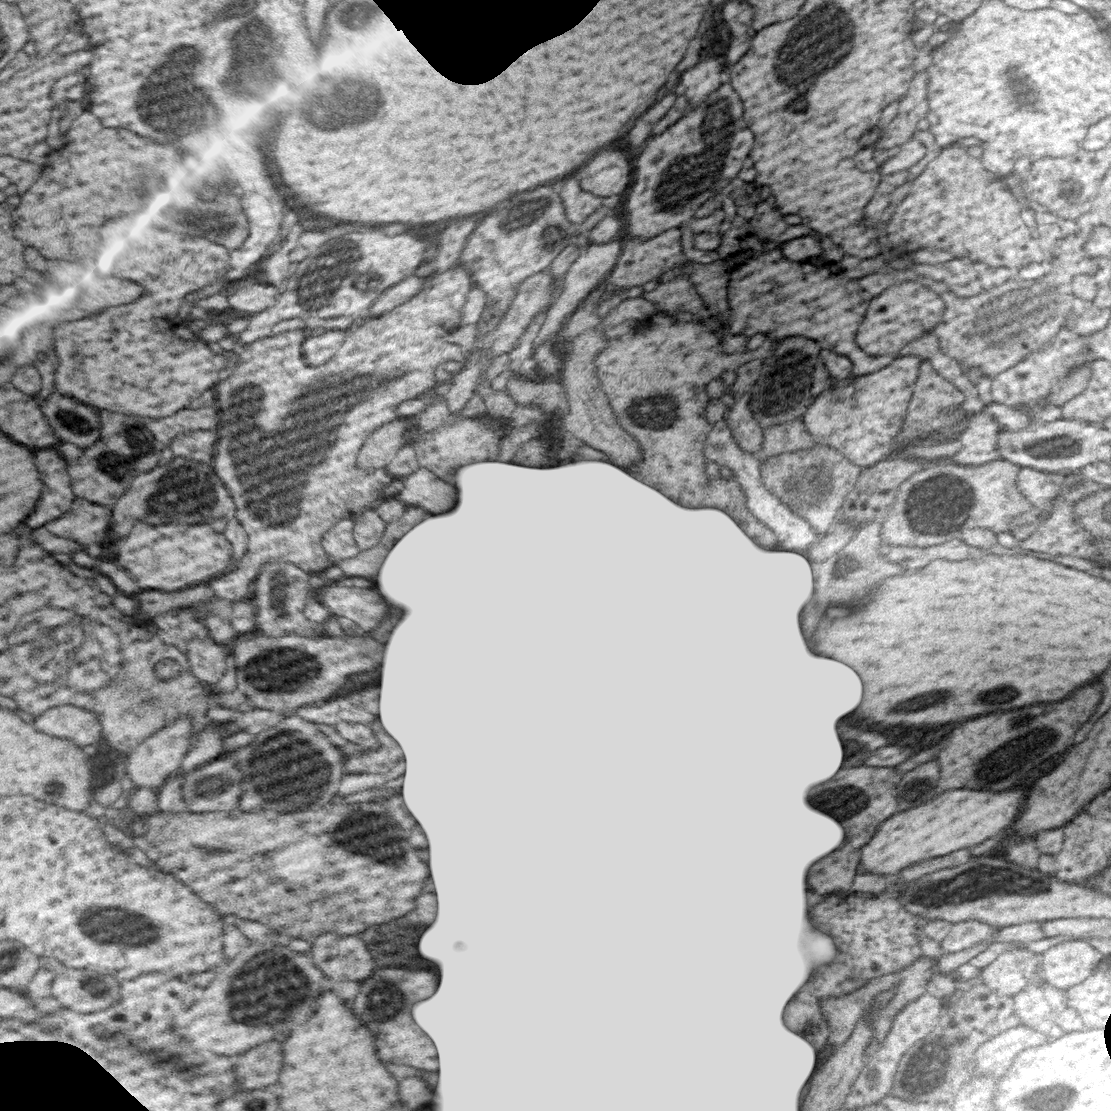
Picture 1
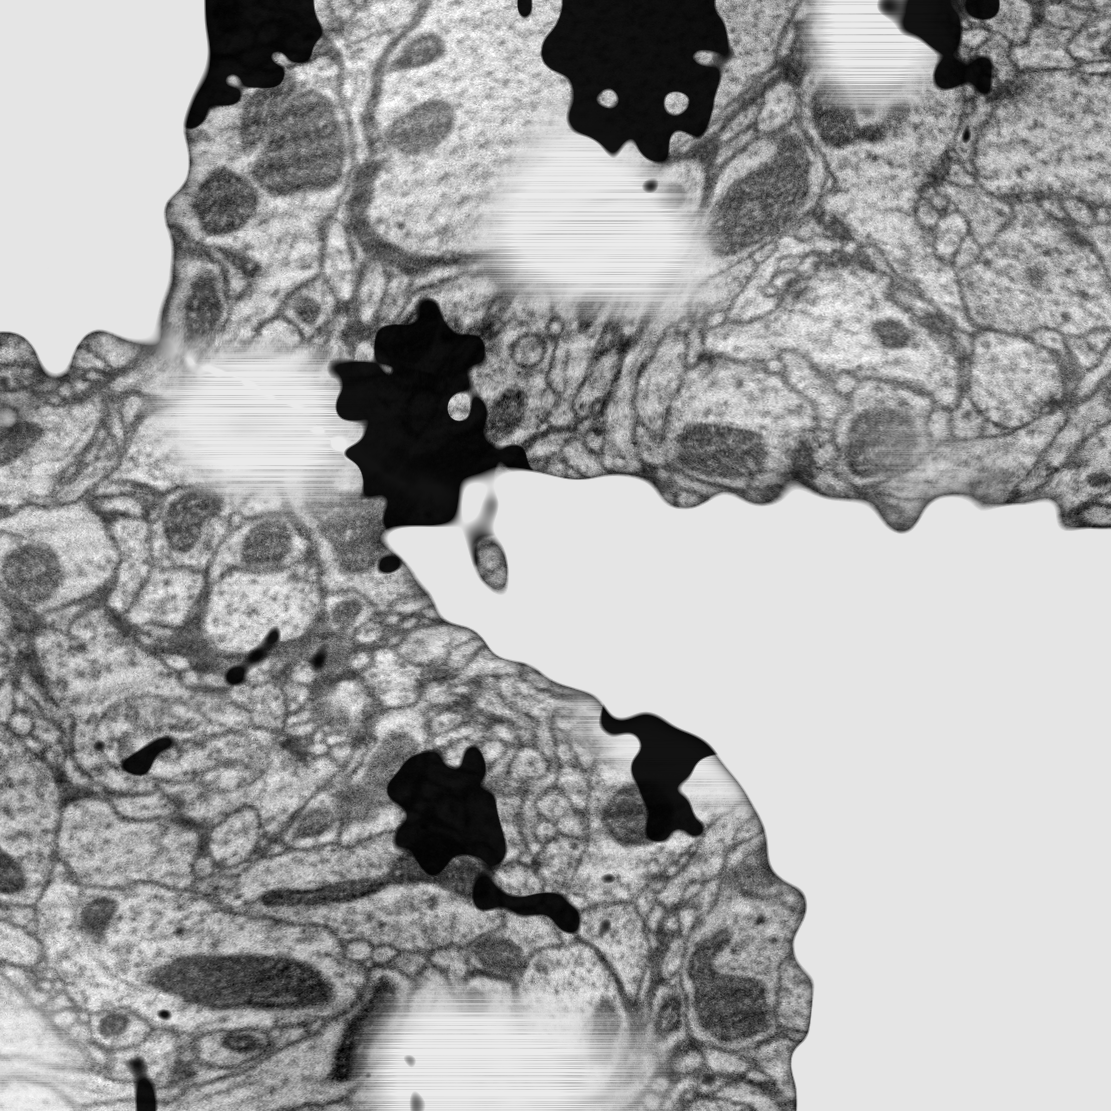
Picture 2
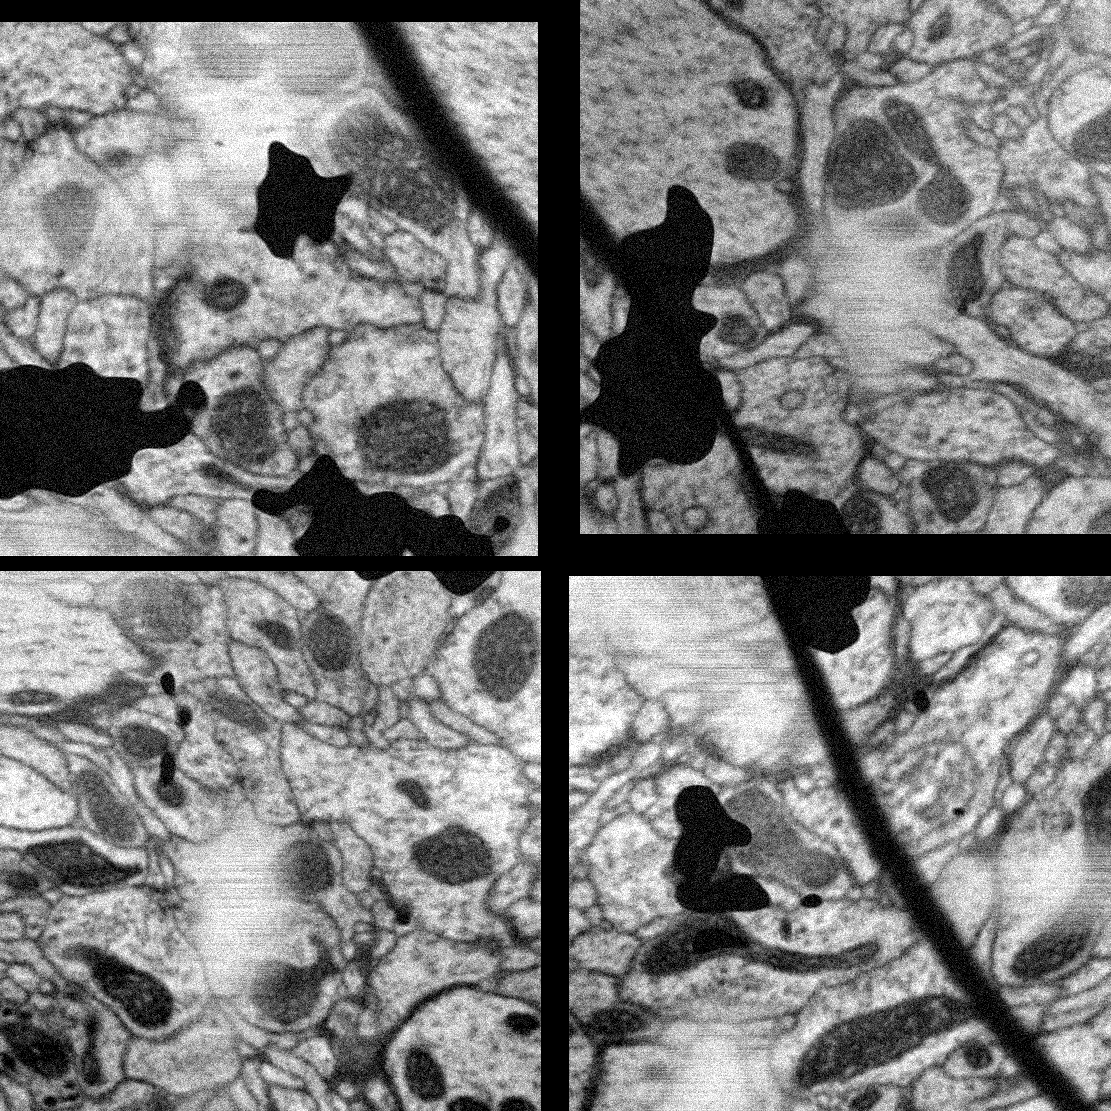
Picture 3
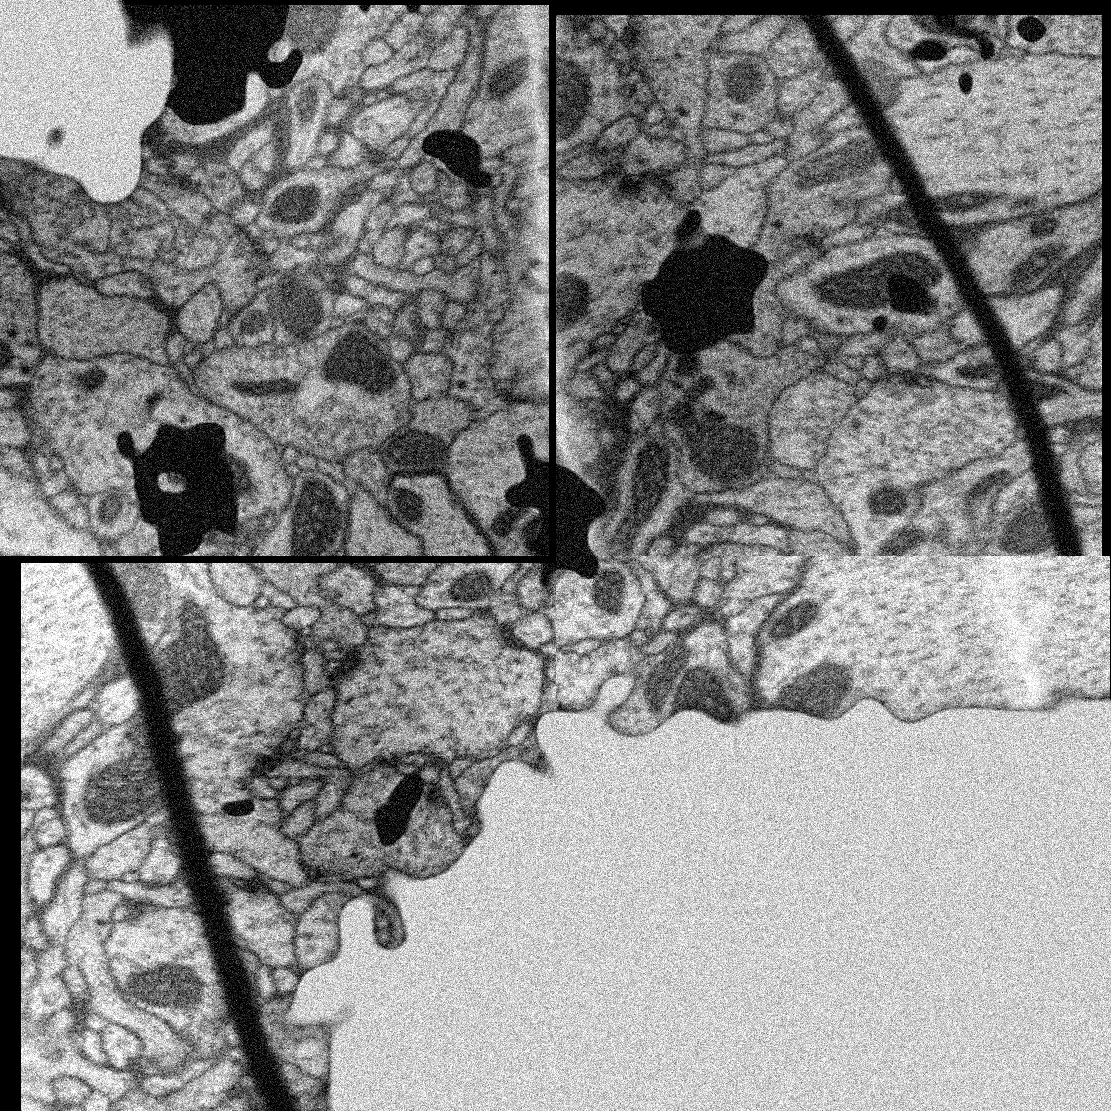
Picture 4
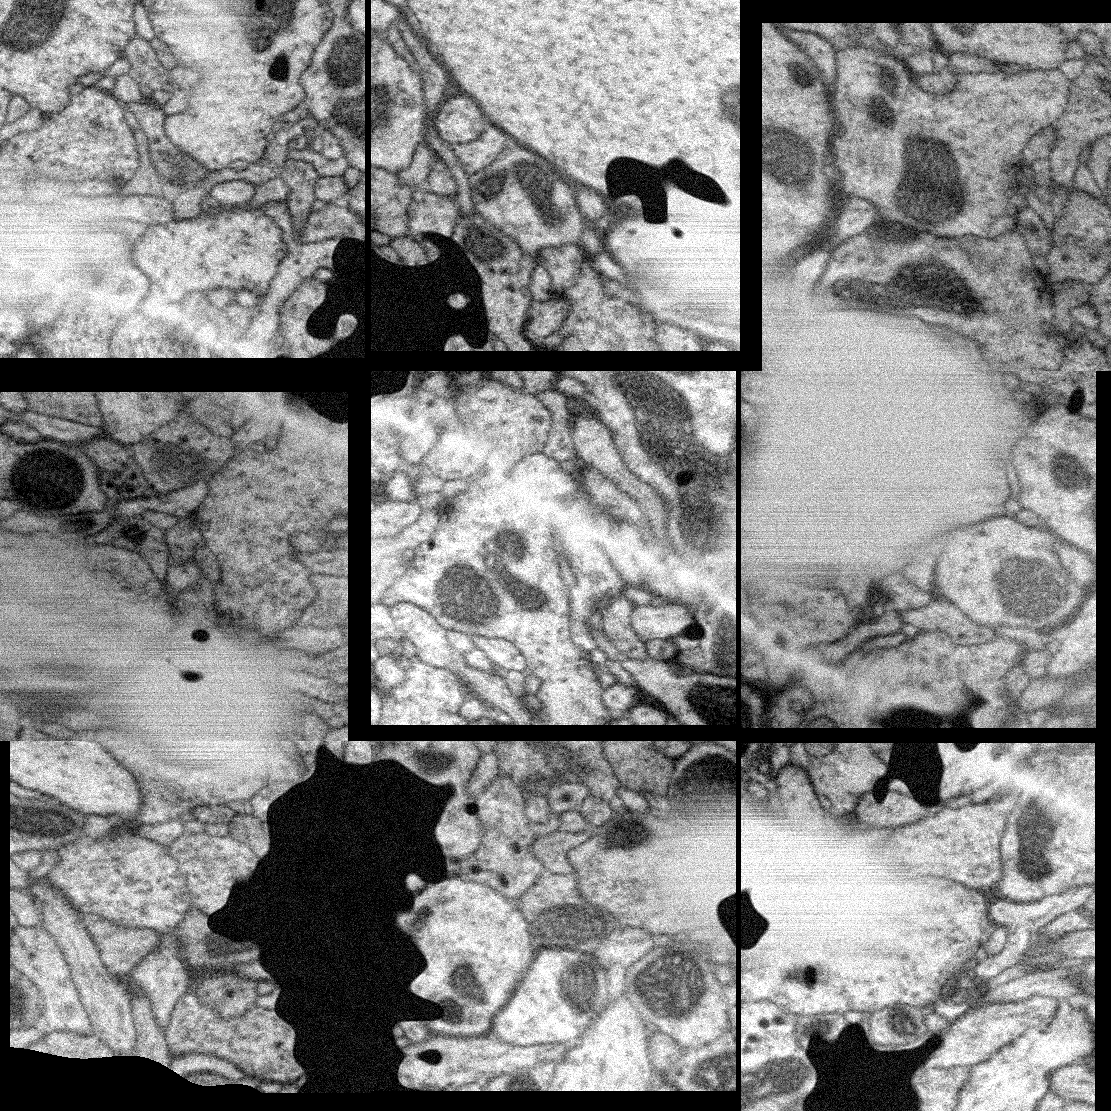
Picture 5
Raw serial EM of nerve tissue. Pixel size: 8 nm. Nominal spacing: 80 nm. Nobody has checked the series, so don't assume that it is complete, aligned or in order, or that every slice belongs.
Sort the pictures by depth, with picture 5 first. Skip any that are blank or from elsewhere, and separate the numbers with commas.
5, 1, 4, 2, 3

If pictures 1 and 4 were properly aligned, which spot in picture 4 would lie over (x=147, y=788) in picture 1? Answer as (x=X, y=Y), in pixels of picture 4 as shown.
(x=202, y=333)

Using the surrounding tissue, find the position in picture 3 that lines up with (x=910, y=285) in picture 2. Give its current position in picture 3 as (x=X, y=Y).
(x=203, y=241)

